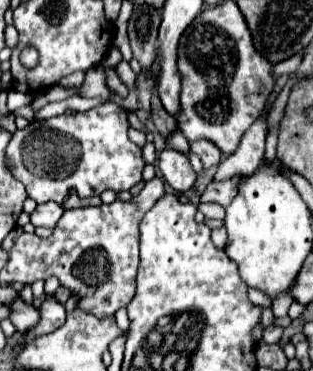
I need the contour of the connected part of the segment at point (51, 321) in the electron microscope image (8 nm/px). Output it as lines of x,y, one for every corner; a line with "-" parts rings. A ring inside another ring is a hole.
46,295
38,311
40,311
38,327
32,327
32,331
26,331
26,335
20,335
18,347
24,347
26,343
30,343
38,335
56,331
66,321
66,309
64,309
64,305
58,299
54,299
54,295

